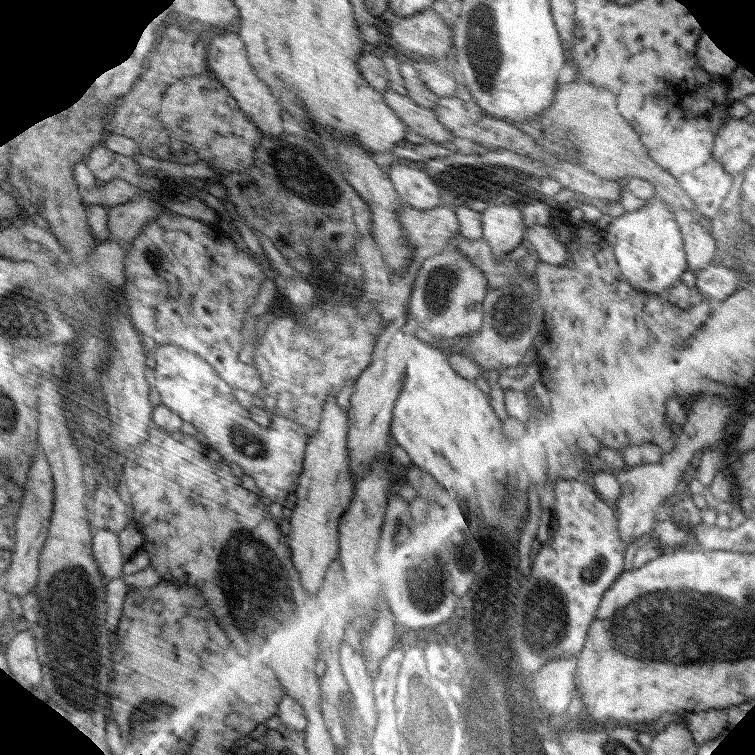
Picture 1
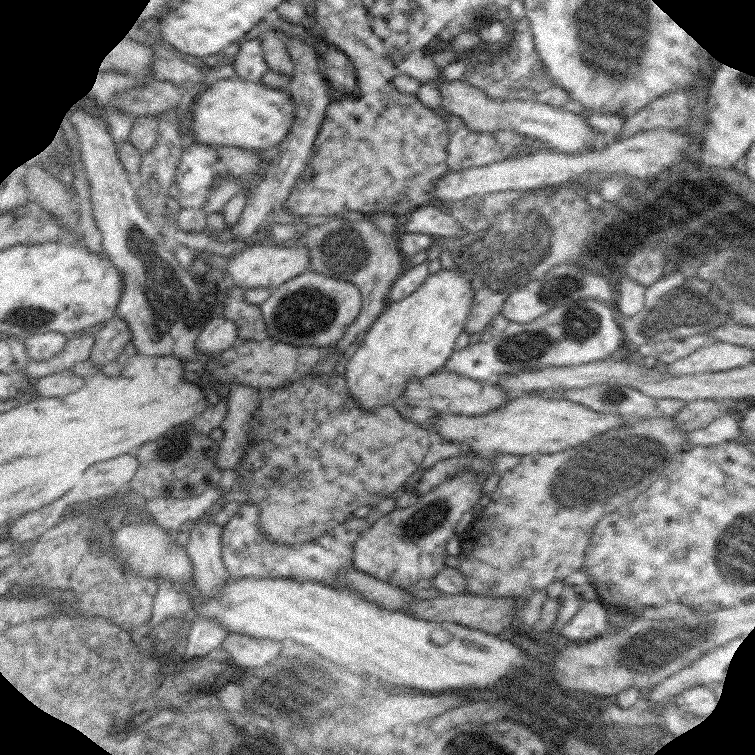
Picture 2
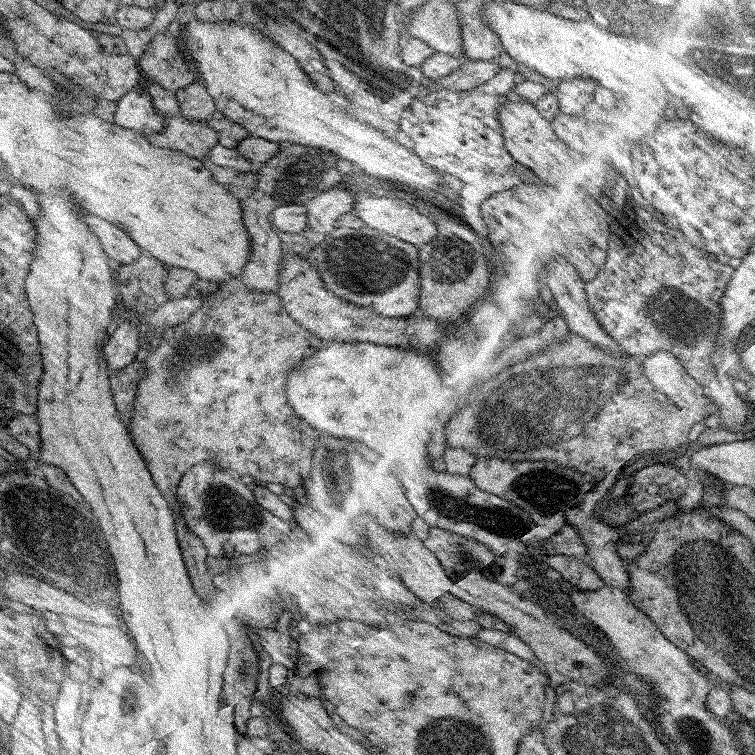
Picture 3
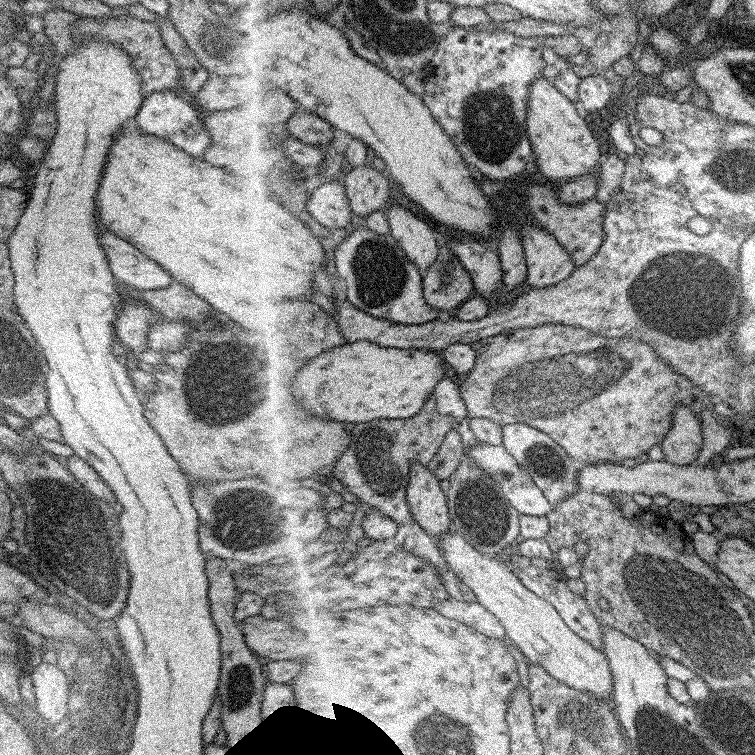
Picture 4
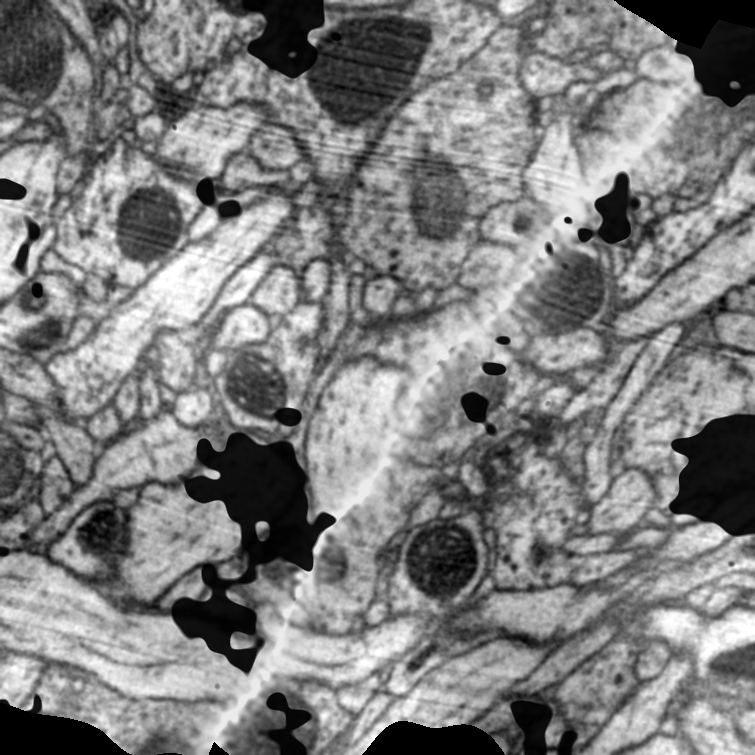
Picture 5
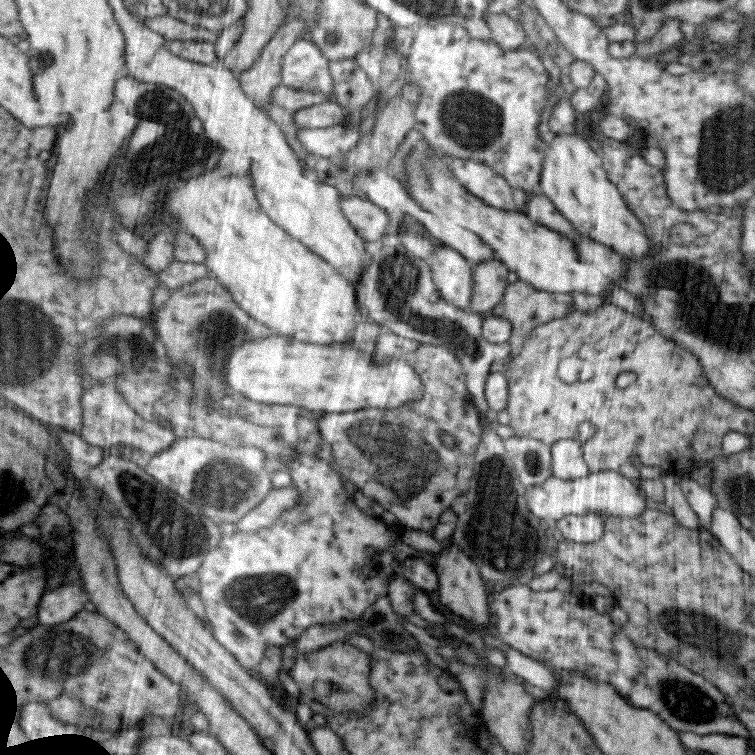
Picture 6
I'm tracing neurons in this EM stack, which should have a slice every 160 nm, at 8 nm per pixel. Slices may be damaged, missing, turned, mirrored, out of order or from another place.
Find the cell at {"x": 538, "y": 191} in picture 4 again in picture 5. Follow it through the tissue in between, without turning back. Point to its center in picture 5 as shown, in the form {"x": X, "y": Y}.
{"x": 275, "y": 147}

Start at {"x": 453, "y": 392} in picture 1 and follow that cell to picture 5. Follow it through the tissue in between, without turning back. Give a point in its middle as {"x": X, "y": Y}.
{"x": 346, "y": 449}

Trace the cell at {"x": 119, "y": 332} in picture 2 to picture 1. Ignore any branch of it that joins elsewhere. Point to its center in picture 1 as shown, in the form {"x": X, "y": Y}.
{"x": 419, "y": 120}

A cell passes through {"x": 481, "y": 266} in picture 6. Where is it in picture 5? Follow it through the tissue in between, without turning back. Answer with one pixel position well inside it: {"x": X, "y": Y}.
{"x": 279, "y": 291}

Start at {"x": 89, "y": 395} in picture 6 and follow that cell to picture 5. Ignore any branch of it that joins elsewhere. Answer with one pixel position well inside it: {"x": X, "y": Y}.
{"x": 353, "y": 696}

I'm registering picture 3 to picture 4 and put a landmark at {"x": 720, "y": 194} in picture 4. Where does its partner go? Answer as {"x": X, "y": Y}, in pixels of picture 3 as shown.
{"x": 710, "y": 219}

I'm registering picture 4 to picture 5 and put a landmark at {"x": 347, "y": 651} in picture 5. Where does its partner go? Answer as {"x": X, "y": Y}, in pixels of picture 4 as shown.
{"x": 108, "y": 420}

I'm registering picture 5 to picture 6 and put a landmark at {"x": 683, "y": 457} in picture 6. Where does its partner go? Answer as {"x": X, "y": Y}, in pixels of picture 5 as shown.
{"x": 519, "y": 103}

